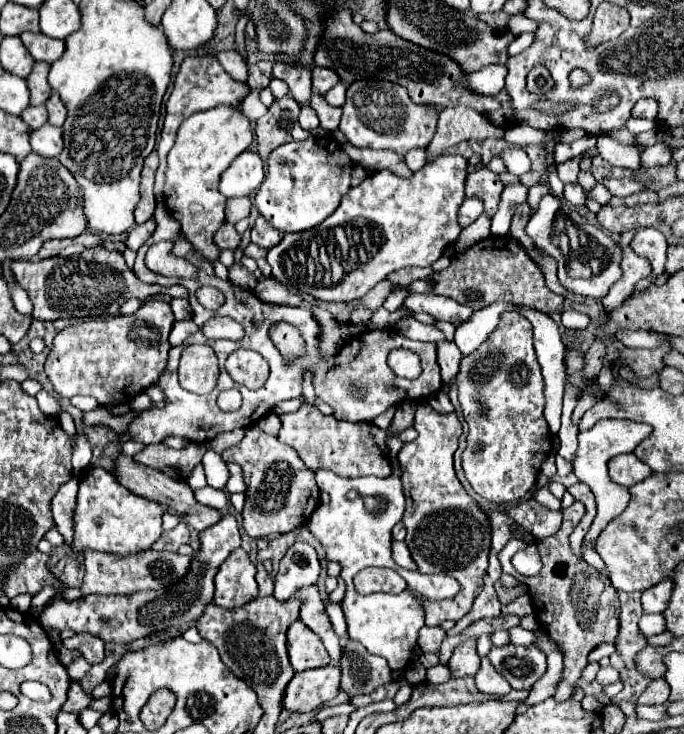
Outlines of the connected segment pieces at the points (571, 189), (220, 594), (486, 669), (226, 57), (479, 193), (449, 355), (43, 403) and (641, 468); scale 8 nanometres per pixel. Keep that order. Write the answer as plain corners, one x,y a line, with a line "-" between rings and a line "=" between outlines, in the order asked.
564,184
564,198
574,206
584,206
584,192
580,184
=
242,548
234,550
220,564
220,570
214,578
216,584
214,604
230,610
254,600
258,592
254,576
256,576
256,566
250,562
248,554
=
486,656
482,658
480,670
474,674
474,682
476,682
478,692
490,694
490,696
504,696
512,690
510,684
494,670
494,666
490,664
490,660
=
224,50
224,52
218,52
216,58
224,66
224,70
230,76
234,76
234,80
240,80
240,82
246,84
246,80
248,80
248,68
246,68
246,64
244,64
244,60
242,60
240,54
=
488,168
472,172
466,180
466,196
480,198
484,202
484,212
488,216
494,216
494,212
498,210
502,190
504,190
502,180
=
436,342
436,354
438,354
438,364
442,368
442,380
446,386
450,386
450,378
456,374
462,354
452,342
=
38,392
38,394
36,394
36,400
38,400
38,406
40,406
42,412
54,414
54,416
60,412
60,402
58,402
58,398
54,398
50,392
=
620,454
620,456
616,456
614,460
610,460
608,468
610,468
612,482
616,482
620,486
626,486
626,488
642,482
644,478
648,478
652,474
650,466
646,466
634,454

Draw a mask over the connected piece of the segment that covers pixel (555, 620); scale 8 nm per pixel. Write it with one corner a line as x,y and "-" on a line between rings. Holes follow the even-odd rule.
574,502
570,508
566,508
562,512
564,512
564,520
562,520
560,532
552,534
550,538
540,540
538,550
540,550
544,568
538,576
526,578
526,576
520,576
512,568
512,543
514,556
527,546
521,540
509,540
498,558
504,574
510,574
510,576
518,578
520,582
524,582
528,586
532,602
542,602
542,604
536,604
536,618
542,626
542,630
546,630
552,636
552,640
558,642
568,652
568,660
564,660
562,682
558,684
558,690
556,690
556,700
568,700
574,694
574,686
576,686
578,678
582,676
582,670
588,664
588,654
602,642
616,644
616,638
620,632
618,592
614,590
614,586
610,584
610,580
604,574
600,574
594,566
586,564
580,556
576,556
568,544
572,530
578,526
580,518
586,514
584,504
-
596,576
598,576
598,580
596,580
-
582,618
584,618
584,624
582,624

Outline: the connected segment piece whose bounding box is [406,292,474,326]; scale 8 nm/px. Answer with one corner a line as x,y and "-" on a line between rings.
410,294
406,298
406,306
414,312
428,312
432,314
436,320
442,322
452,322
452,324
462,324
472,316
472,308
458,304
456,300
450,300
448,296
440,296
440,294

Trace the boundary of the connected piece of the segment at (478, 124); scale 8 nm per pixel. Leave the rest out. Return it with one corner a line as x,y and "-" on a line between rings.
444,108
438,116
438,130
428,144
426,162
436,160
446,148
470,138
502,138
504,130
472,108

